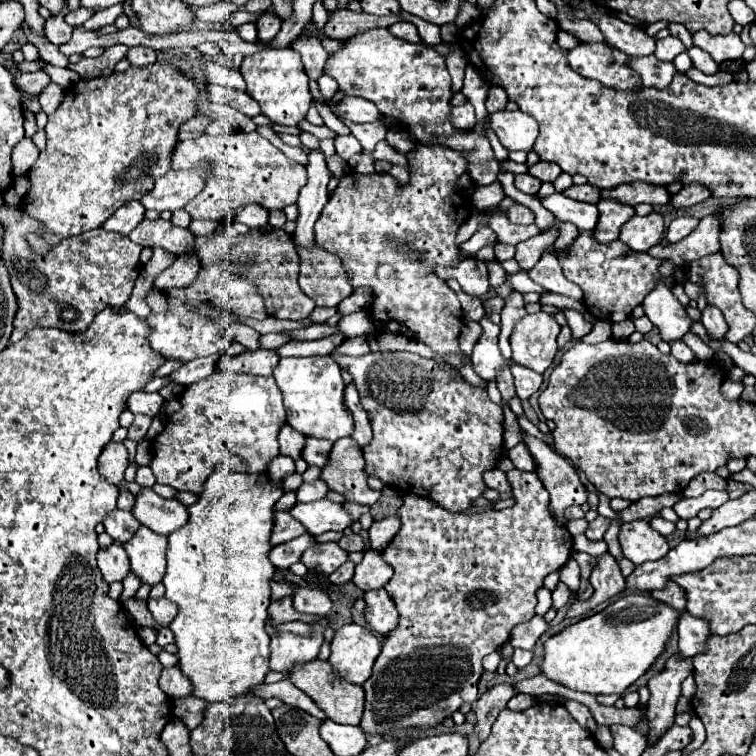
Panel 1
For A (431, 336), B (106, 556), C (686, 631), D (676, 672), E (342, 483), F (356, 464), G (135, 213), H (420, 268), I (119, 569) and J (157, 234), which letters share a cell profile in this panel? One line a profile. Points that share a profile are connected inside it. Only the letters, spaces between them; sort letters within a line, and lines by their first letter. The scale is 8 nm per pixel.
A H
B I
C
D
E F
G
J

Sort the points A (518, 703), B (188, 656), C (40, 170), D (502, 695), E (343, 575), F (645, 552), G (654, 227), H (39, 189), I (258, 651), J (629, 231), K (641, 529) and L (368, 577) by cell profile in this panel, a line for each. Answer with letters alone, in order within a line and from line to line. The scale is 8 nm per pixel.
A
B I
C H
D
E
F K
G J
L

